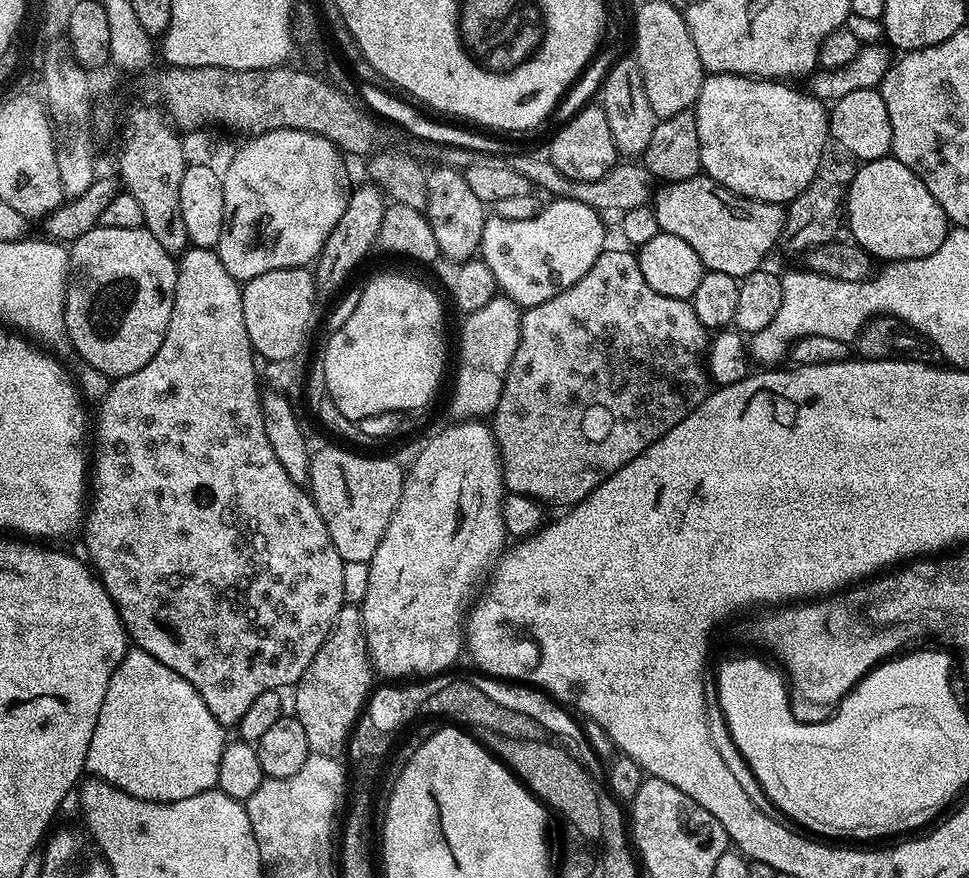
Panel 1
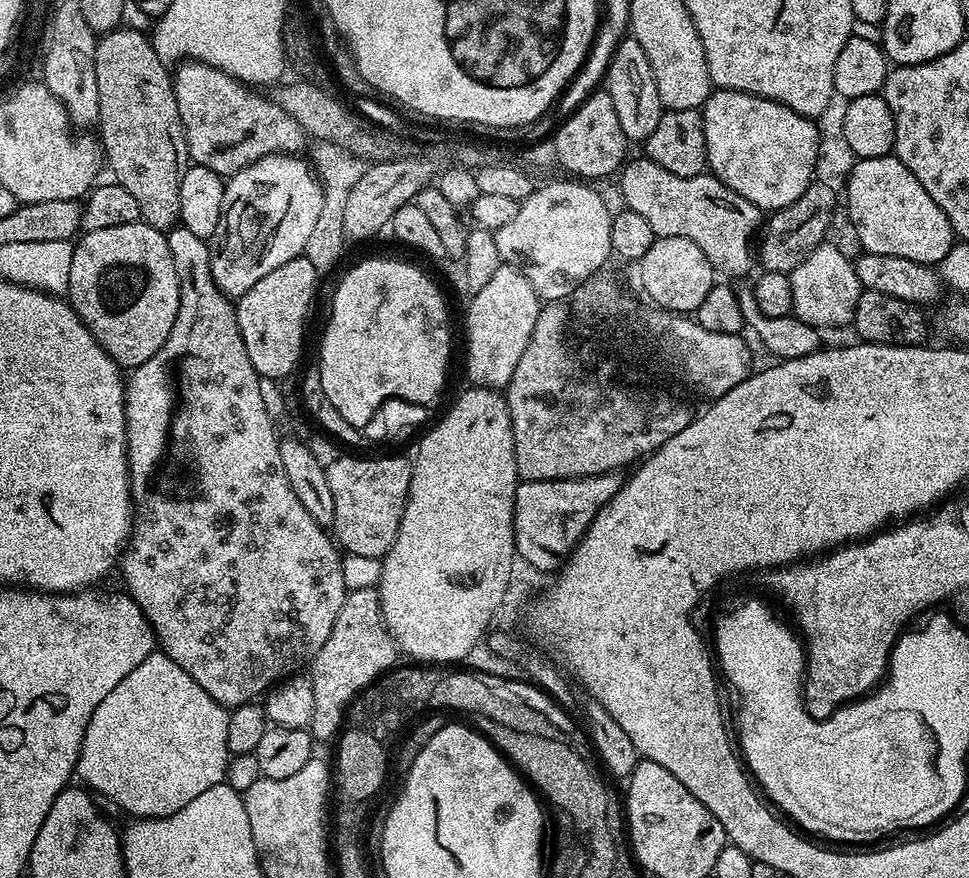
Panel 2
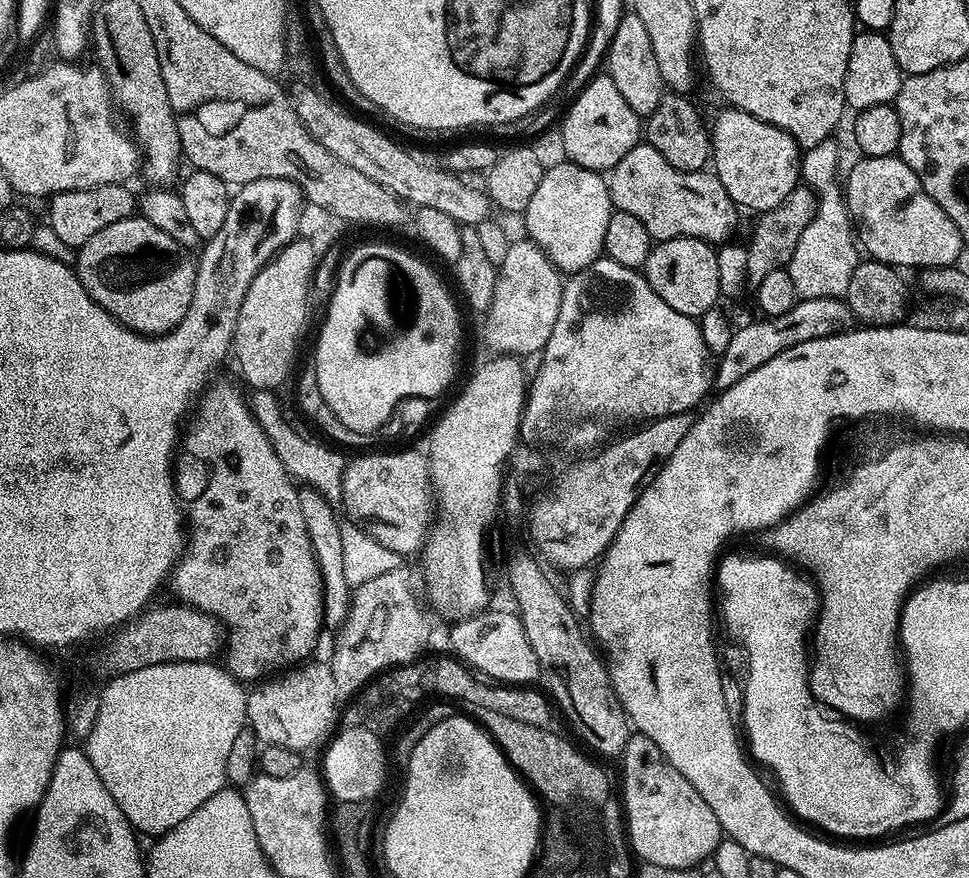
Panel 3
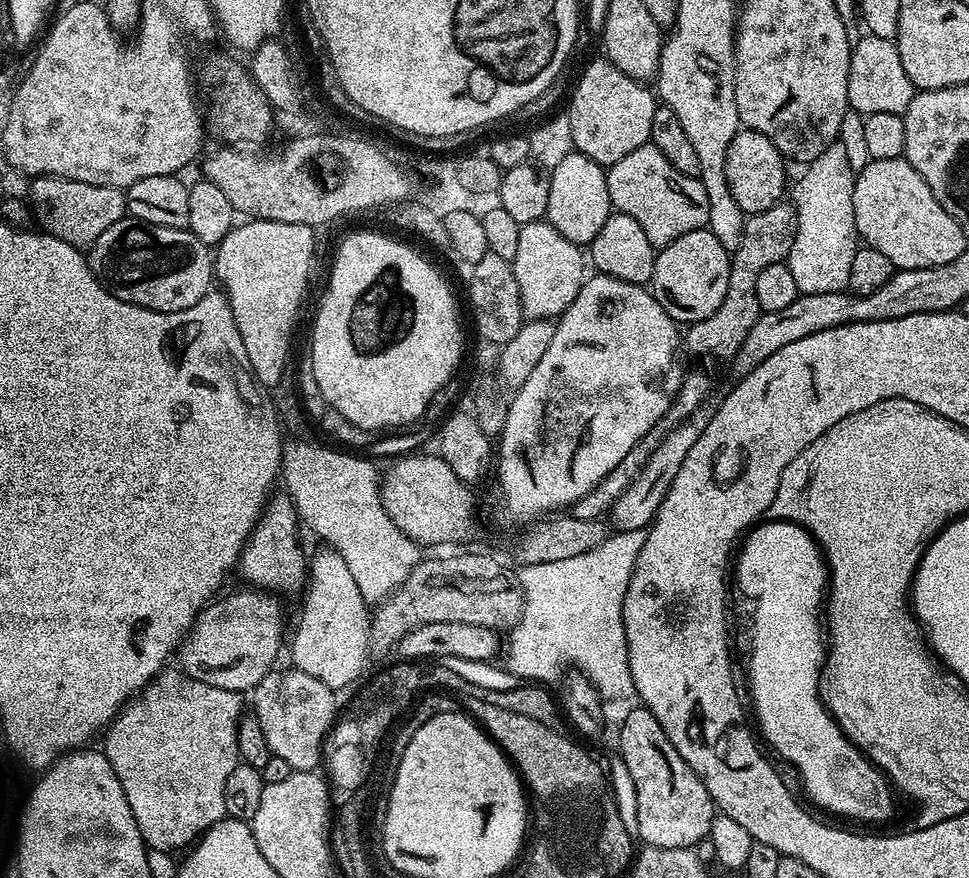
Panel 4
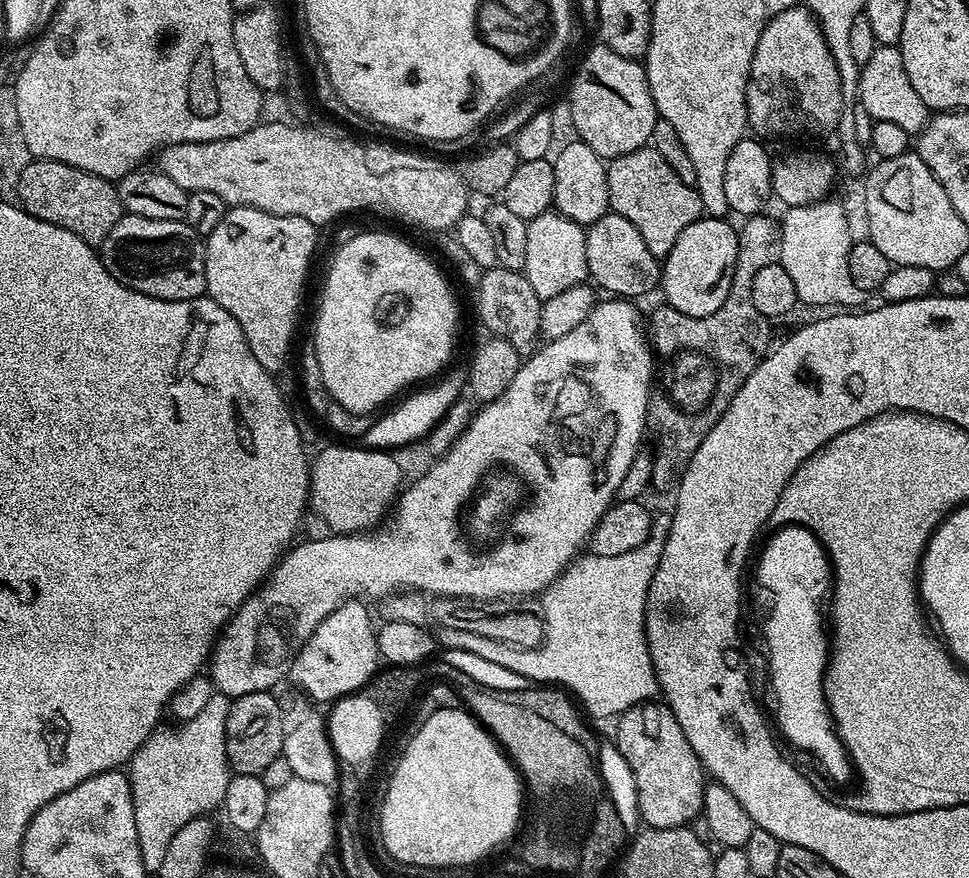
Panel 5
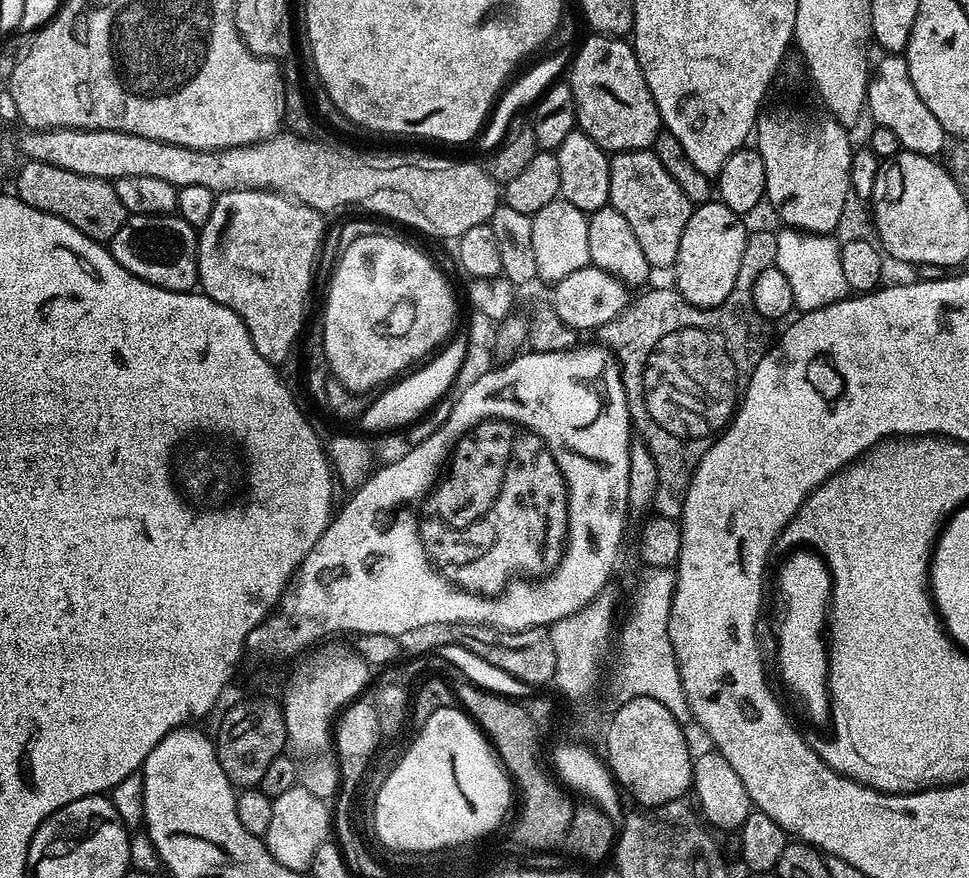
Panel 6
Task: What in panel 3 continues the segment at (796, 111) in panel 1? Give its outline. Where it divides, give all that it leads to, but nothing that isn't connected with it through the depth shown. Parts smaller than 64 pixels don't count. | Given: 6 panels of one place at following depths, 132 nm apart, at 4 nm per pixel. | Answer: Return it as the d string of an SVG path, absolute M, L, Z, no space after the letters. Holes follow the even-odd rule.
M725 107L725 112L716 116L716 121L711 121L710 135L712 138L711 167L714 175L726 186L726 194L730 194L732 201L736 203L737 209L749 208L752 214L769 212L778 206L801 183L800 161L802 149L796 143L791 134L773 124L762 122L750 114L746 114L741 108Z

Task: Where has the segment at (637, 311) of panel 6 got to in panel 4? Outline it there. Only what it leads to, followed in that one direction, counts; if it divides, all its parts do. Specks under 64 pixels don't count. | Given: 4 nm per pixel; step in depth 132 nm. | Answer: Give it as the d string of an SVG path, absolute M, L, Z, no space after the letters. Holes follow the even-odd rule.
M781 202L770 206L770 210L751 213L745 219L742 230L742 242L738 242L736 251L731 253L730 282L726 286L726 298L722 298L722 306L710 314L710 318L702 318L698 322L687 325L682 336L682 344L696 356L717 356L724 362L731 361L736 351L746 342L746 334L750 334L750 326L758 322L762 315L758 306L758 294L754 294L754 285L758 274L766 266L783 264L787 261L790 250L794 246L796 233L796 209L791 203Z

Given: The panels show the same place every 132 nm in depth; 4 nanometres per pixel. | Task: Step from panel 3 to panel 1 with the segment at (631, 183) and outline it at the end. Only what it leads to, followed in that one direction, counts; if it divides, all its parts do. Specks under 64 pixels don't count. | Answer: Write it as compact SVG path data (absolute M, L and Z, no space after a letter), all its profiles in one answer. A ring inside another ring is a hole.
M703 174L677 184L661 187L661 189L661 192L659 189L654 196L654 207L660 231L682 238L682 242L689 244L694 249L694 254L698 254L698 258L704 263L707 271L722 271L737 278L746 277L763 265L760 263L763 262L764 255L775 244L781 243L784 234L785 205L740 196L737 192L724 188Z

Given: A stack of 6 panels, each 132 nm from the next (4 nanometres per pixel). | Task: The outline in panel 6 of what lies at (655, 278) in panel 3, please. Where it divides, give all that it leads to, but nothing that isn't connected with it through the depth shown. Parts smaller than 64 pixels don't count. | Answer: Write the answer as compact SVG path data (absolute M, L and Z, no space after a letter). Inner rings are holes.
M713 198L706 204L697 204L690 214L690 222L686 222L686 230L682 230L682 242L678 242L678 258L674 265L676 281L674 287L686 298L688 304L695 308L713 308L722 302L734 290L734 282L738 278L738 266L742 266L742 250L746 250L748 230L741 220L741 213L730 210L730 206Z

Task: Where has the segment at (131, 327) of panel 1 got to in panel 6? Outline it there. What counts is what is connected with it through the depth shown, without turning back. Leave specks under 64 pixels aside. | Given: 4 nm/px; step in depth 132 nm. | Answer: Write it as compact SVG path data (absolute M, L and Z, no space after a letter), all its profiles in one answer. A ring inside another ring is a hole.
M179 214L167 216L129 215L127 222L114 234L110 251L114 259L130 274L159 288L175 292L191 292L197 287L198 274L197 229L192 228Z

